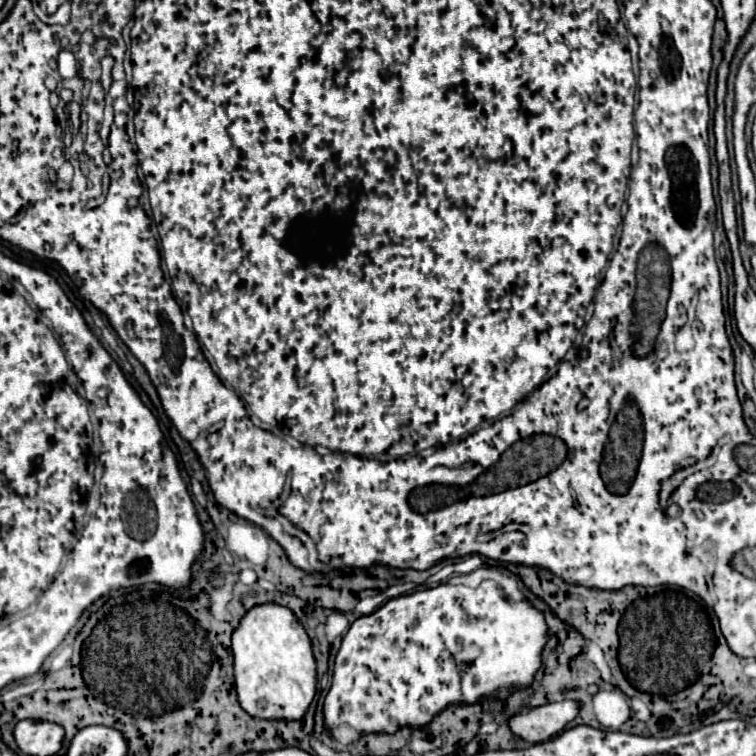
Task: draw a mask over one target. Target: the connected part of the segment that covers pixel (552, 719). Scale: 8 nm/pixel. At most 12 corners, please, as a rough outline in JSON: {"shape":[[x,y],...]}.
{"shape":[[576,701],[546,703],[514,713],[514,735],[542,743],[578,713]]}

